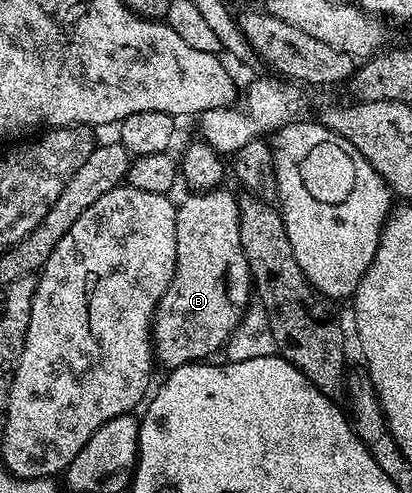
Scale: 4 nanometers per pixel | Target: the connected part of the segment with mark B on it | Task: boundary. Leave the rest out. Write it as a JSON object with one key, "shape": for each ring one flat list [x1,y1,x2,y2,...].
{"shape":[[226,188,215,190,203,190,190,193,189,199,185,203,177,206,177,223,175,224,175,240,177,241,177,259,175,260,175,276,171,278,171,284,167,292,163,294,163,300,159,300,156,312,153,313,153,344,155,347,155,358,158,363,161,362,165,368,176,368,178,366,187,366,200,363,202,360,209,360,217,349,219,351,228,343,233,333,236,332,237,325,245,314,251,303,251,297,254,293,253,280,249,277,249,261,243,252,243,240,239,240,239,198,233,195]]}

